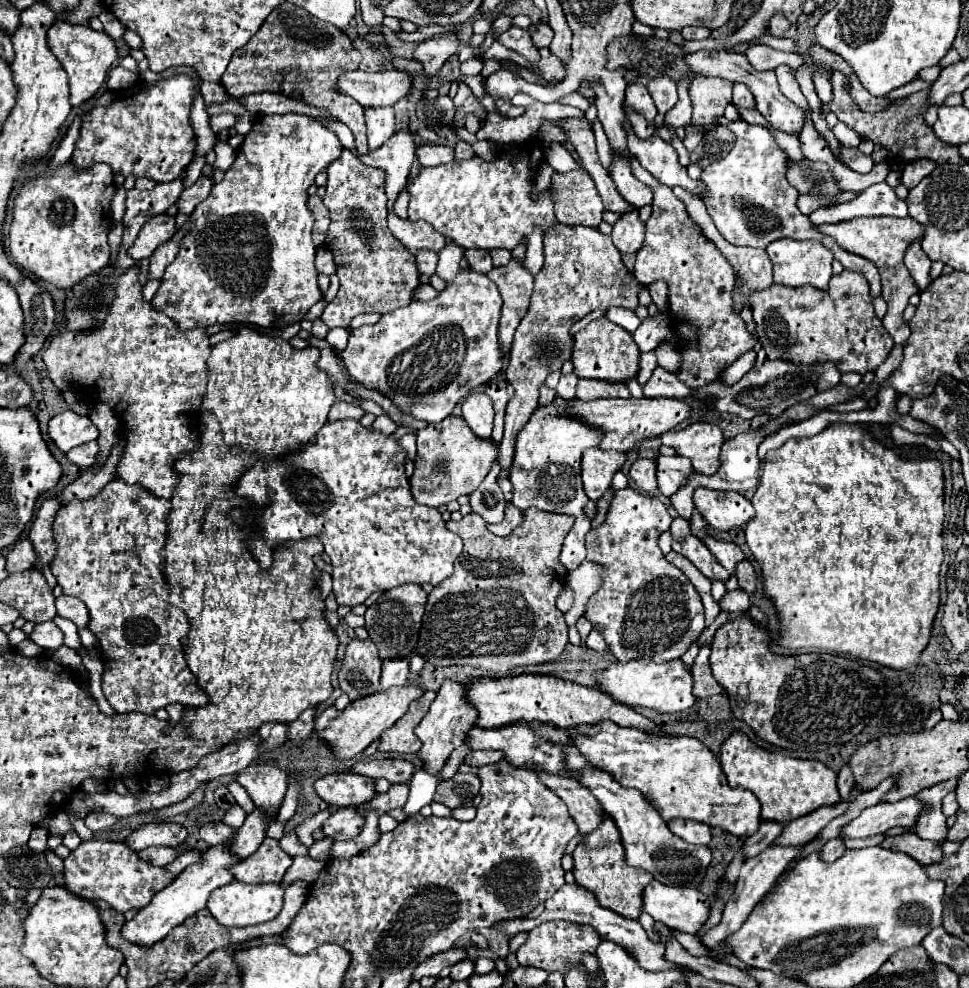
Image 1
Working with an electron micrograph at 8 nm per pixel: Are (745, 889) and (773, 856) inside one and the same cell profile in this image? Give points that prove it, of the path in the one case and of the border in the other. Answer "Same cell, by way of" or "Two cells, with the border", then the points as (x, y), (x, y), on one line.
Same cell, by way of (764, 872)

